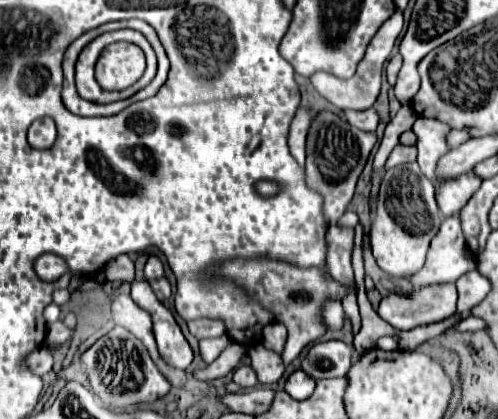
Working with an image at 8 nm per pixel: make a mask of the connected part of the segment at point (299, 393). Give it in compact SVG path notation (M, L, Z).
M295 370L285 384L285 392L295 400L307 400L313 394L313 390L315 390L315 380L307 376L303 370Z

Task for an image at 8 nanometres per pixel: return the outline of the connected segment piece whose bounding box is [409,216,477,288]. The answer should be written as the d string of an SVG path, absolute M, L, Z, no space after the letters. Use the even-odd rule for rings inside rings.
M453 216L443 220L439 234L431 242L423 270L411 276L409 280L415 288L447 284L457 282L461 276L473 270L477 270L477 262L475 258L467 258L459 216Z

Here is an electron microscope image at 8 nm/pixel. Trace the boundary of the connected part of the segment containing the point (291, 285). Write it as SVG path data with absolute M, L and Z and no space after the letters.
M267 258L259 260L233 260L225 262L219 270L227 278L235 278L235 282L241 282L243 288L247 288L251 294L259 298L259 302L271 310L279 322L283 322L289 330L289 338L285 344L285 350L281 352L281 358L285 366L289 366L305 346L317 342L325 334L325 326L319 320L319 310L325 298L343 298L345 288L335 282L329 276L323 276L317 268L295 268L285 262L273 262Z

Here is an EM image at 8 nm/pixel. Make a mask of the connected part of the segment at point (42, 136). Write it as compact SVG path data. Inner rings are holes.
M37 120L31 124L29 128L29 144L37 150L47 150L55 144L57 138L57 130L55 124L51 124L49 120Z

